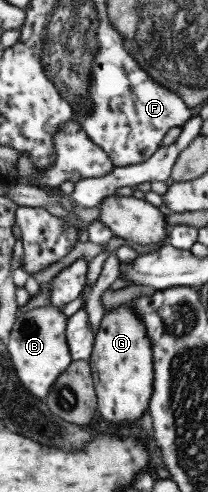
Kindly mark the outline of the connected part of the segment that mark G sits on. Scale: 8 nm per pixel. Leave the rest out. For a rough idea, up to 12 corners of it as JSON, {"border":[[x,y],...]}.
{"border":[[131,304],[105,312],[90,369],[97,413],[139,423],[154,366]]}

